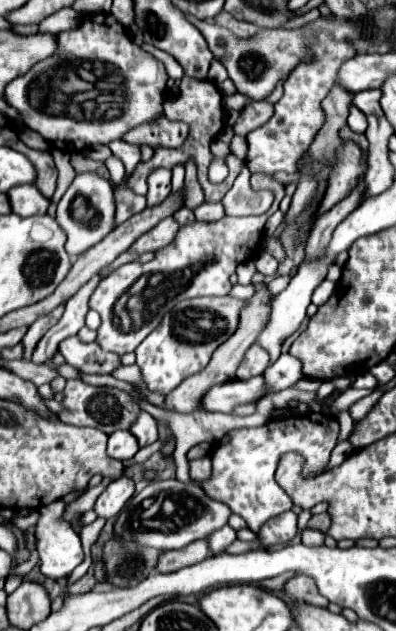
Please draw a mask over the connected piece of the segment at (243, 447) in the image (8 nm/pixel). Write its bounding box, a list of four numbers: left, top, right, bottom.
[202,412,338,534]

